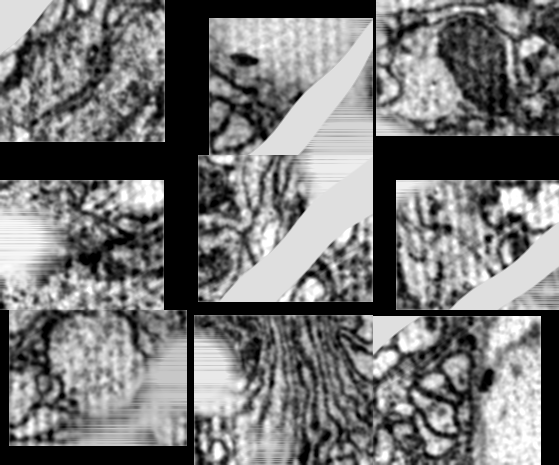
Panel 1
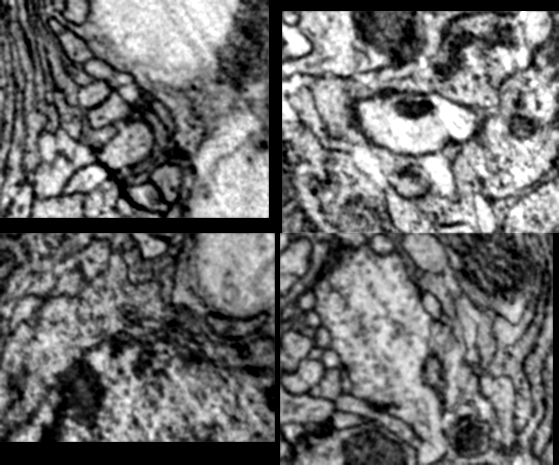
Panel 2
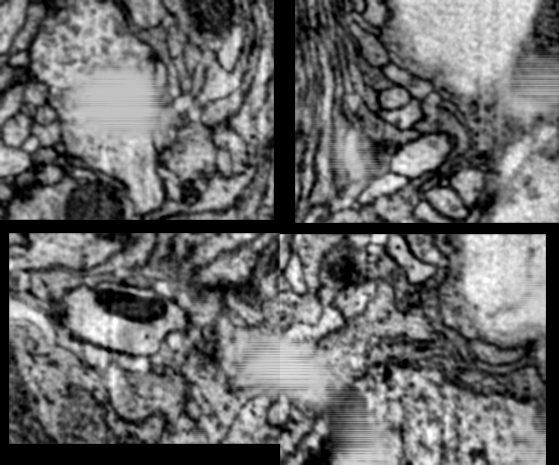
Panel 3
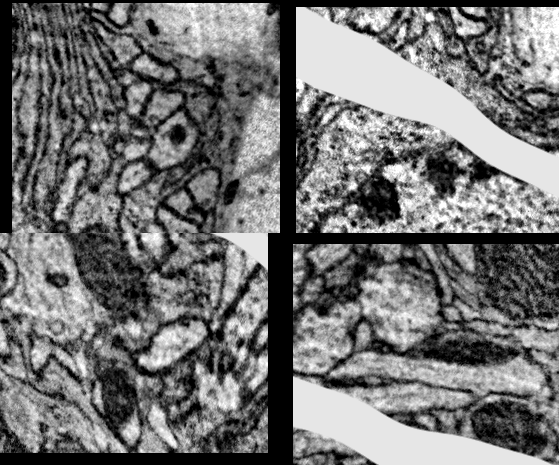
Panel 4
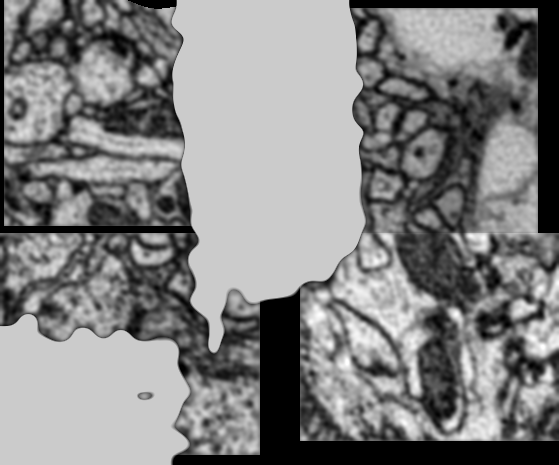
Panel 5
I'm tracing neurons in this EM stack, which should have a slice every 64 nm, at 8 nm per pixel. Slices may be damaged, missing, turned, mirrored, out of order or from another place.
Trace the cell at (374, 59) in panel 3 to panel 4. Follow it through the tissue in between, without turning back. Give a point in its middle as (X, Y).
(124, 49)

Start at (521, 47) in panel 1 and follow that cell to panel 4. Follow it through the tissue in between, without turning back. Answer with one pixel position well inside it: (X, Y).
(152, 234)

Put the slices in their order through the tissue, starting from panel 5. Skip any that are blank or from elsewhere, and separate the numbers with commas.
5, 4, 1, 2, 3

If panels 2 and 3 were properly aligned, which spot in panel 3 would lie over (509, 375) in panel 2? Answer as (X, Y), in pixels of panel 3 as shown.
(230, 130)

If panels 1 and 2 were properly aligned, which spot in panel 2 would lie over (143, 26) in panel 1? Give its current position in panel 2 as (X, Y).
(48, 306)

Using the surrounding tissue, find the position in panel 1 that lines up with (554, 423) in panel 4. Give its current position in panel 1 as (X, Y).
(253, 185)

